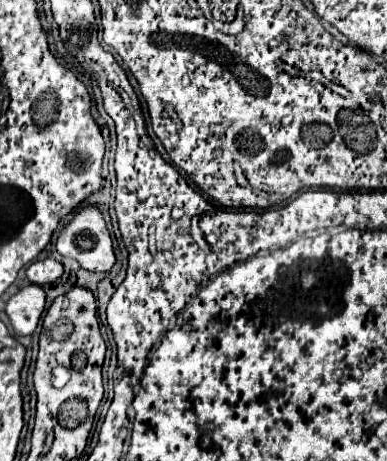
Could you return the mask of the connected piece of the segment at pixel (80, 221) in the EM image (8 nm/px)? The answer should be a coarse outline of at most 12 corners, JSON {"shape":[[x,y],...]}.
{"shape":[[97,207],[61,229],[57,251],[87,271],[115,263]]}

